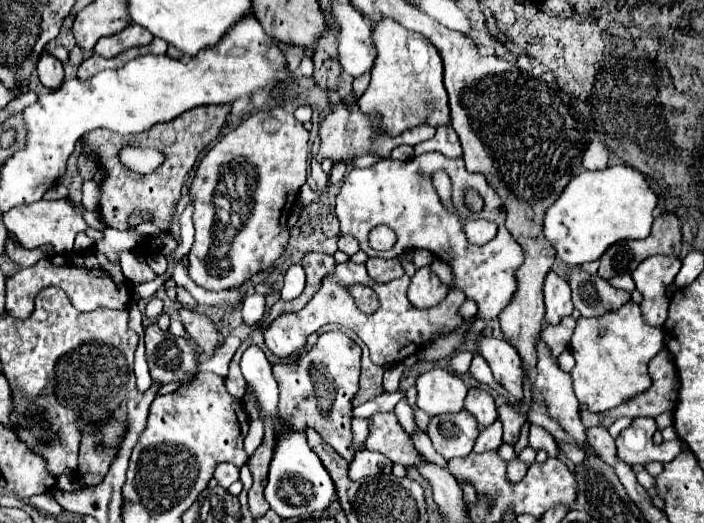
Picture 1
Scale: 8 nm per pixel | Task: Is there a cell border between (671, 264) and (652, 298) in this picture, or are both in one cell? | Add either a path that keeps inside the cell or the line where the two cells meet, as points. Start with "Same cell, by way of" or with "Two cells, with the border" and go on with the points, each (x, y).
Same cell, by way of (655, 274)

